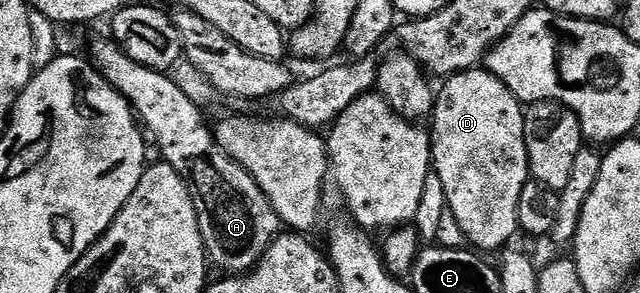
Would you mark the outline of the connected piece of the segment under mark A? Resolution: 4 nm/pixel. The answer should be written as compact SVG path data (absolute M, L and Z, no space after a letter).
M218 146L213 148L213 153L209 157L197 157L197 161L206 161L205 165L189 165L187 180L191 186L195 211L199 219L199 231L203 235L205 252L208 260L213 261L222 269L225 275L244 275L250 269L254 269L263 255L271 247L273 238L282 232L283 226L275 207L263 195L263 191L255 179L242 165L236 165L229 156L226 155Z

